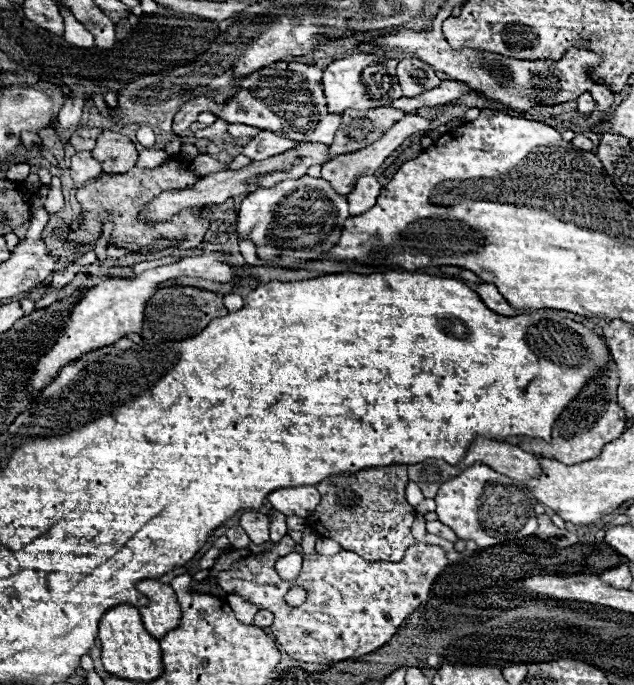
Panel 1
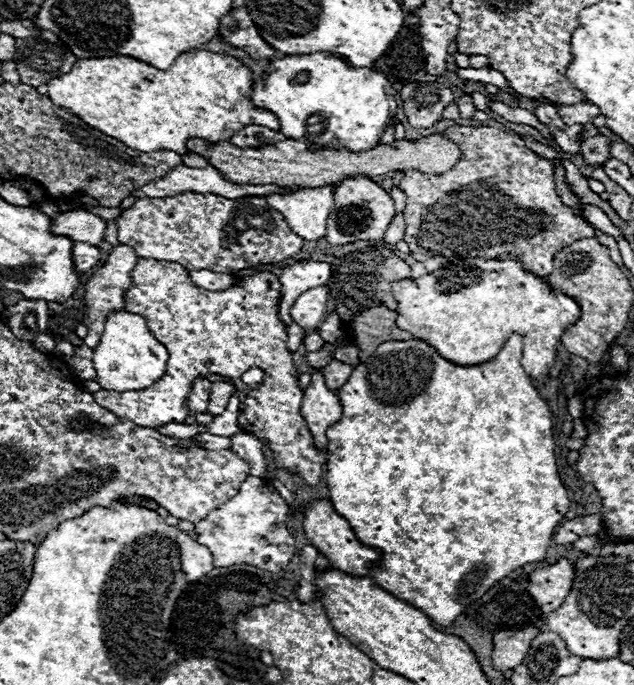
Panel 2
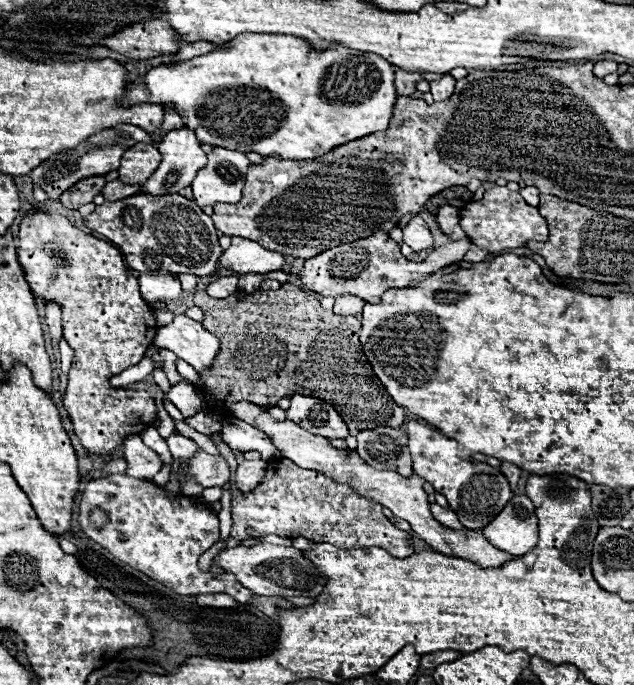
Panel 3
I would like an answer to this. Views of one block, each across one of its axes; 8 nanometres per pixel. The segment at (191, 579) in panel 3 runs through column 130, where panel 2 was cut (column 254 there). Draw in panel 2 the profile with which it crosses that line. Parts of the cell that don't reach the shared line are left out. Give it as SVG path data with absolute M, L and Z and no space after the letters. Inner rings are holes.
M248 476L240 492L218 506L208 514L208 518L196 522L196 542L206 546L214 556L214 566L236 566L236 564L250 564L272 574L282 572L296 554L296 542L286 530L286 514L288 506L284 498L270 486L264 478Z

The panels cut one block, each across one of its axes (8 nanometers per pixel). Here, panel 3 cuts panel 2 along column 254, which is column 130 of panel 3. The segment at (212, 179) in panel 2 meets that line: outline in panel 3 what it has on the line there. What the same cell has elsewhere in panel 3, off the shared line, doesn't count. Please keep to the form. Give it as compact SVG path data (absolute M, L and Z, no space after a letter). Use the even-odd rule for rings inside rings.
M114 180L114 182L108 182L108 184L102 188L102 196L104 196L106 200L114 202L114 200L122 200L122 198L134 196L134 194L138 194L138 190L140 190L138 184L128 186L128 184L120 182L120 180Z

